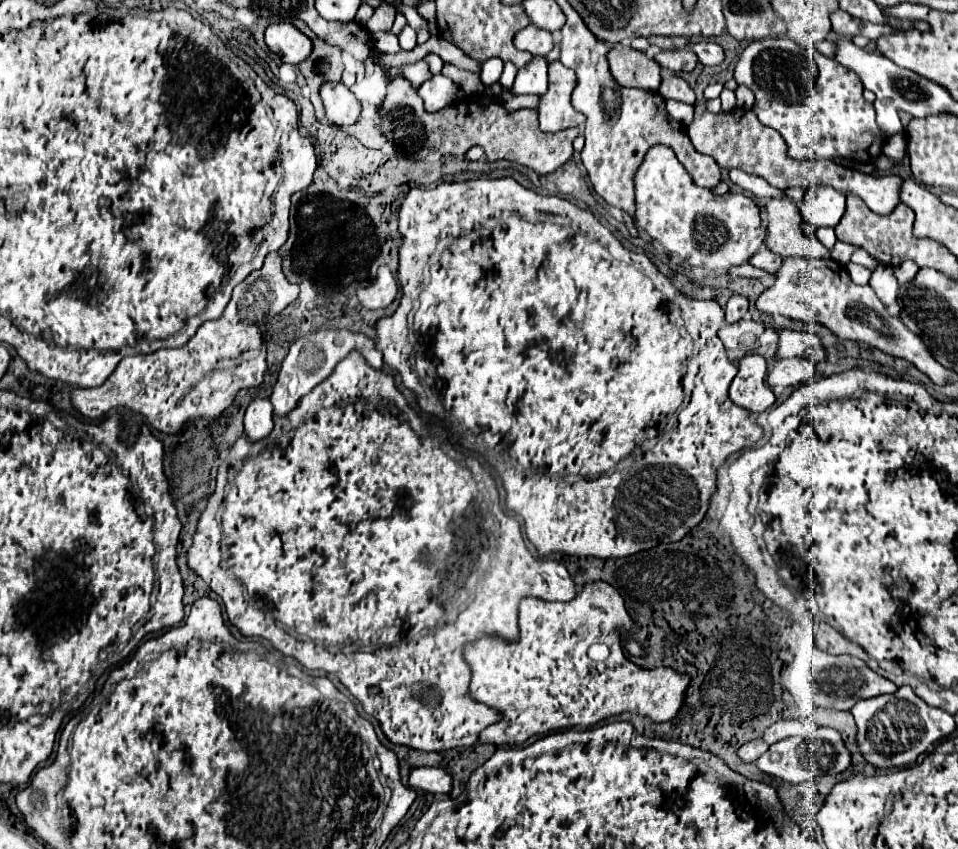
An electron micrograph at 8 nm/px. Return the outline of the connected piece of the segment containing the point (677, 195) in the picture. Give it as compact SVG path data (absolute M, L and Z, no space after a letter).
M664 145L652 147L644 157L644 163L636 171L636 227L690 267L704 267L718 273L724 273L730 267L748 261L764 245L766 237L766 229L760 219L760 209L750 197L732 193L716 195L710 189L698 187L690 179L682 163L676 159L674 151Z

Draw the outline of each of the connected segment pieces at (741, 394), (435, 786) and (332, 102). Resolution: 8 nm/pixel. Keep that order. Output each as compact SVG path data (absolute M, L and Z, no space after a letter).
M746 355L738 367L738 375L730 385L730 399L754 415L772 407L776 397L766 385L766 359L762 355Z
M416 767L408 779L412 789L422 789L428 793L450 793L452 777L440 767Z
M324 83L320 89L326 119L334 125L354 125L360 119L362 105L354 97L350 89L346 89L342 83Z

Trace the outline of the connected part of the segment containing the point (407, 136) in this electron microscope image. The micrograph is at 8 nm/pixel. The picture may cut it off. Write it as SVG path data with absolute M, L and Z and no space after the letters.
M396 77L388 83L388 97L382 105L380 115L382 131L386 131L386 135L394 141L398 153L408 159L422 159L430 151L438 151L442 155L464 155L470 147L480 145L488 161L514 161L534 169L538 175L548 175L562 167L572 157L572 141L580 133L578 127L556 133L544 133L538 127L536 109L520 109L508 113L502 103L482 107L478 95L470 95L462 101L444 107L438 113L428 115L424 111L420 95L402 77Z

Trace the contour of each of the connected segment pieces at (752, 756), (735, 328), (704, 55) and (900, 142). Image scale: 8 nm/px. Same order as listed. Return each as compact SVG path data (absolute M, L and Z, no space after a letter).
M754 739L754 741L750 741L750 743L746 743L746 745L742 745L742 747L738 749L738 757L740 757L744 763L752 763L752 761L756 761L760 755L764 755L764 751L766 751L764 741L762 741L762 739Z
M750 317L740 319L738 323L724 325L718 331L718 337L722 339L726 349L740 349L744 353L756 349L760 345L758 337L764 333L764 325L758 321L752 321Z
M698 41L692 45L692 51L702 65L720 65L724 61L724 49L714 41Z
M896 133L892 135L882 149L886 155L892 155L892 159L904 159L906 155L906 135L904 133Z

